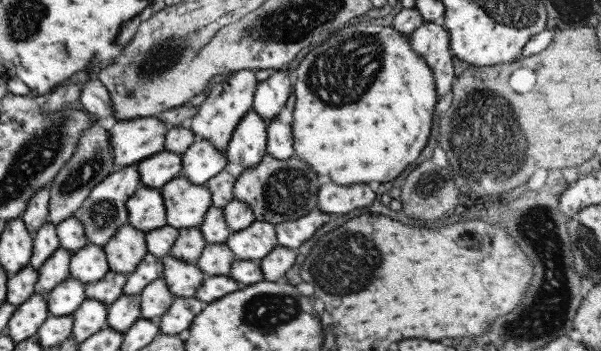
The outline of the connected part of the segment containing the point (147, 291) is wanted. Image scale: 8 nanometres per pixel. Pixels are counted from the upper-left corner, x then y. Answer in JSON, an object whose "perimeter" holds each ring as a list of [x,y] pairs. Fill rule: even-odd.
{"perimeter":[[[162,278],[154,279],[146,287],[143,287],[139,297],[140,318],[152,321],[158,320],[168,310],[168,306],[174,299],[174,296],[168,291],[168,285],[164,283]]]}

